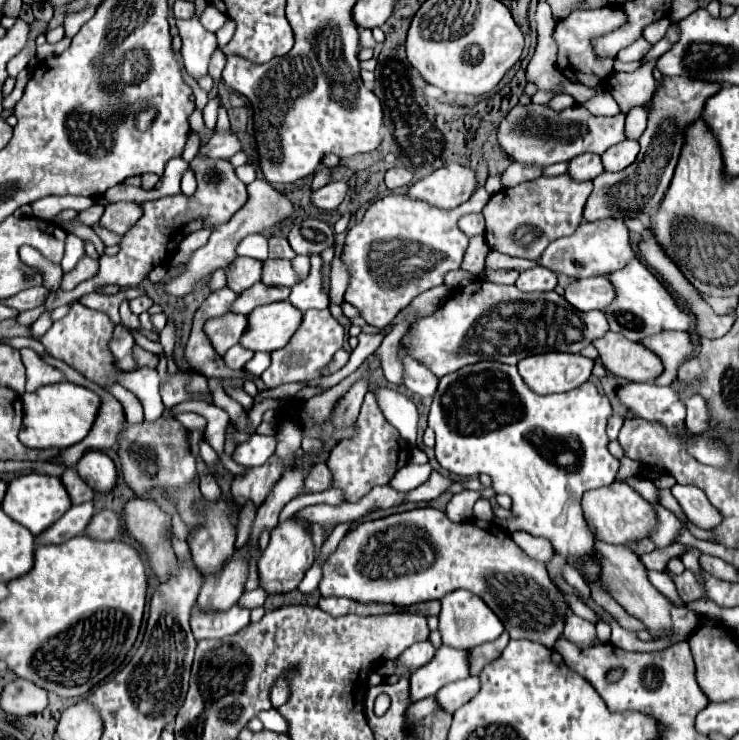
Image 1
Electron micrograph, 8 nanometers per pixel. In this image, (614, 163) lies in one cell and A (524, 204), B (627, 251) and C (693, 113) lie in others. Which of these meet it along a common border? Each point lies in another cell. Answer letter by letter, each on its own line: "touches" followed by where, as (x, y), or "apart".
A: apart
B: apart
C: touches (629, 164)

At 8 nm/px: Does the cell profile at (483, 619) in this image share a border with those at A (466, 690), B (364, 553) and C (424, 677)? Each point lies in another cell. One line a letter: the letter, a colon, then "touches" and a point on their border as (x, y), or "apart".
A: apart
B: touches (482, 600)
C: touches (454, 647)

